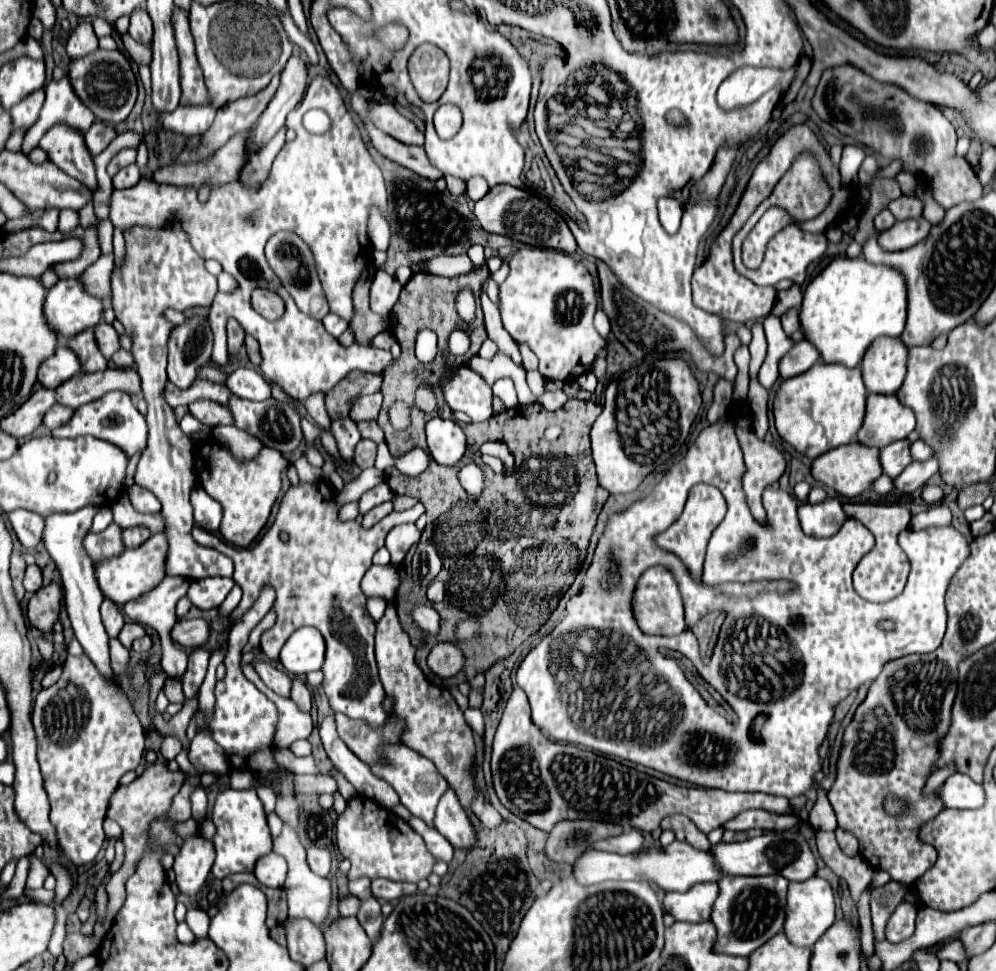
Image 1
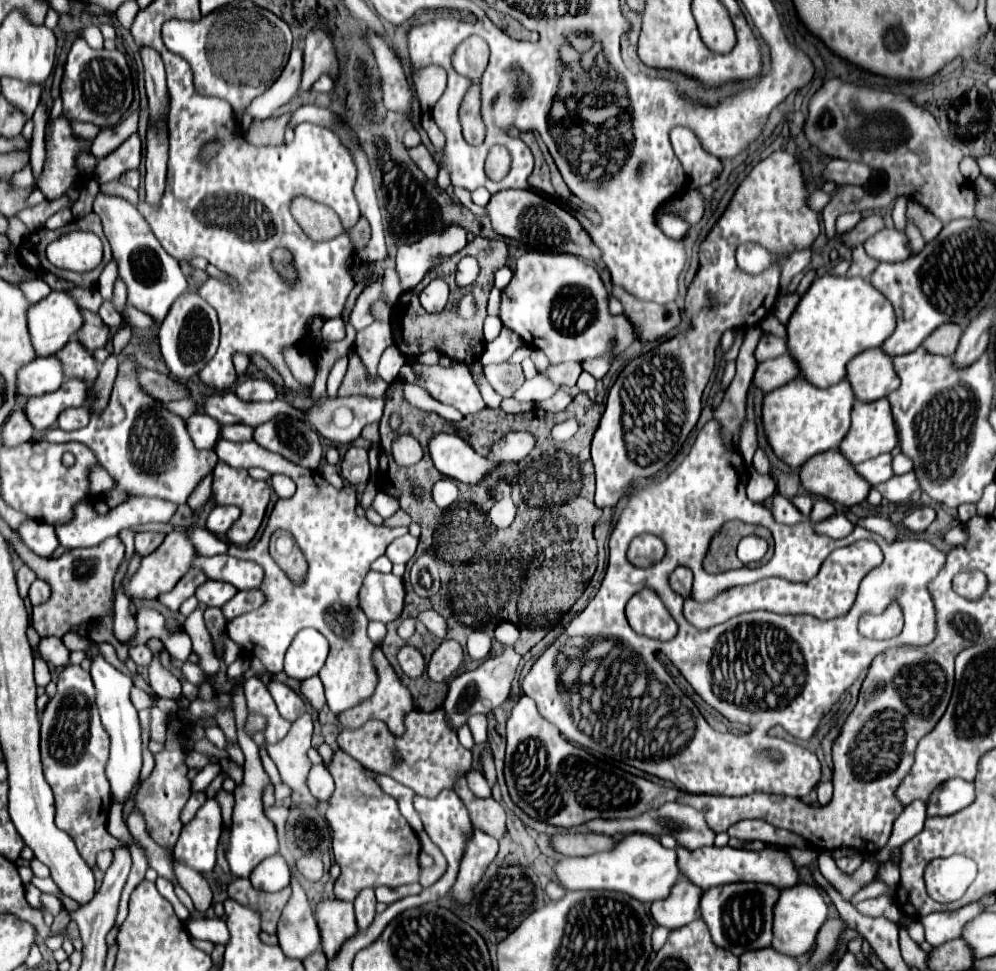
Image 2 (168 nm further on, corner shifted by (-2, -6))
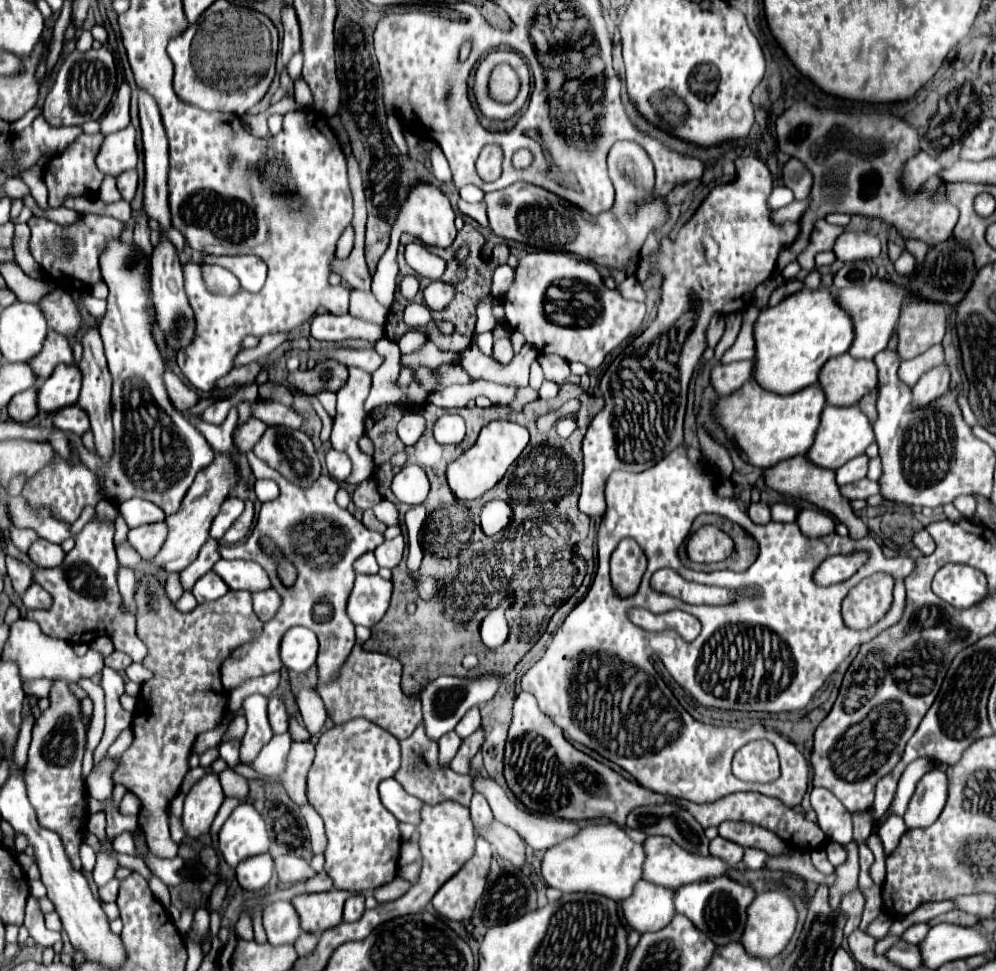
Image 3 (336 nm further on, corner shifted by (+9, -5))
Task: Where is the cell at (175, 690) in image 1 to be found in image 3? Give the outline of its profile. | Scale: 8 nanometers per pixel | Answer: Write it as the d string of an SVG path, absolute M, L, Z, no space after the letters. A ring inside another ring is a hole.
M90 520L76 536L76 546L66 554L64 562L58 568L40 568L28 558L28 554L20 552L12 540L6 540L4 554L28 564L32 568L34 582L52 596L52 606L48 610L26 610L26 618L34 620L44 634L84 644L90 644L90 640L96 640L96 636L104 634L112 638L116 650L126 652L134 662L144 662L148 648L136 636L134 616L122 610L122 600L116 584L120 564L112 536L114 528L110 524L98 524Z

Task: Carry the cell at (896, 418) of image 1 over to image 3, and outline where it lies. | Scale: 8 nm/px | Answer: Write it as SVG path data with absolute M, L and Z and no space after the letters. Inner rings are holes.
M828 404L828 408L824 408L824 412L822 412L820 430L816 432L816 438L814 438L812 450L808 452L808 458L816 466L838 470L848 460L864 454L872 442L874 442L874 430L872 430L868 416L864 416L864 412L860 412L860 406L840 408L840 406Z

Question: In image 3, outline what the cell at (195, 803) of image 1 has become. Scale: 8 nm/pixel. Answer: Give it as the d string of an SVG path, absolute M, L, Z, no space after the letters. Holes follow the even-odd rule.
M208 772L202 780L198 780L192 786L192 790L186 796L182 814L182 826L188 842L194 842L210 832L210 826L216 818L222 800L224 792L218 782L218 774L214 772Z

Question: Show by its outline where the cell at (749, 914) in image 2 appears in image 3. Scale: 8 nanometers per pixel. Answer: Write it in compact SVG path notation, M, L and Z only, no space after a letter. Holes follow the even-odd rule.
M728 876L686 884L684 888L678 888L674 894L676 912L688 916L694 922L694 926L700 932L704 932L716 946L740 942L746 928L746 920L748 920L746 910L754 898L756 898L756 892L750 886L742 886L740 882Z

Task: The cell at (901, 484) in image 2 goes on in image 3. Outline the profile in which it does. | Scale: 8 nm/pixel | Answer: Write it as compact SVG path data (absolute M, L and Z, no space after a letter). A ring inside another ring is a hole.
M864 478L864 480L858 480L854 484L842 486L842 490L844 490L842 494L846 498L850 498L850 500L856 500L856 498L864 498L866 500L866 498L870 498L870 496L880 492L880 482L872 482L868 478Z

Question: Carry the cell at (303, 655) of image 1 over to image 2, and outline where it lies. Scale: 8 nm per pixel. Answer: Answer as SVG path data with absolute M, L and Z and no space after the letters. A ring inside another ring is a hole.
M303 629L297 633L285 653L285 673L293 679L309 679L325 665L329 643L317 629Z

